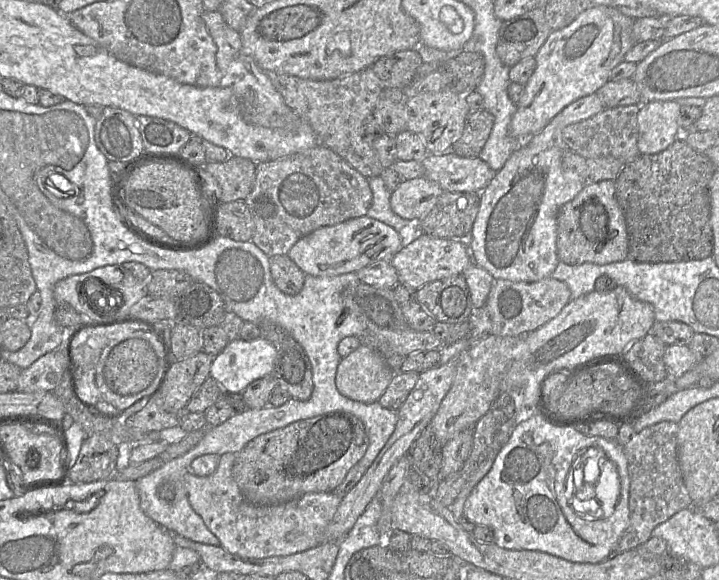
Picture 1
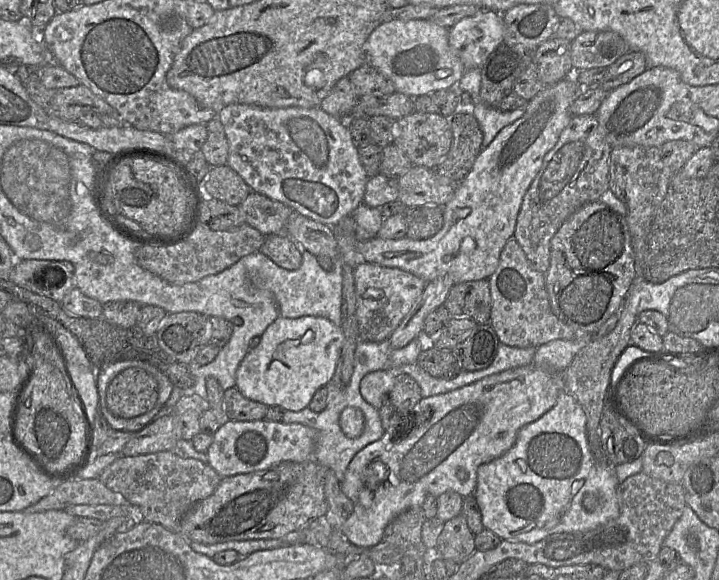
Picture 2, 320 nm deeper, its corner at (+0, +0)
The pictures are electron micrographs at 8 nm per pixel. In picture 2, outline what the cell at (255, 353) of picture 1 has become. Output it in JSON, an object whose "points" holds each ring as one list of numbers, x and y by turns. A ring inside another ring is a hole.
{"points":[[319,316,278,318,260,337,259,344,250,349,236,372,236,388,246,398,265,404,281,406,285,410,300,411,308,407,315,392,334,377,341,356,345,336,342,328]]}

